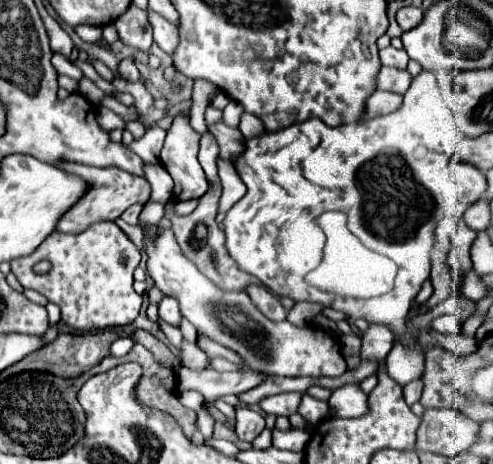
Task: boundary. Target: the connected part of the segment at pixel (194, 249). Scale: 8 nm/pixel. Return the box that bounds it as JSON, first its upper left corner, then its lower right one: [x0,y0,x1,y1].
[164,133,258,291]

